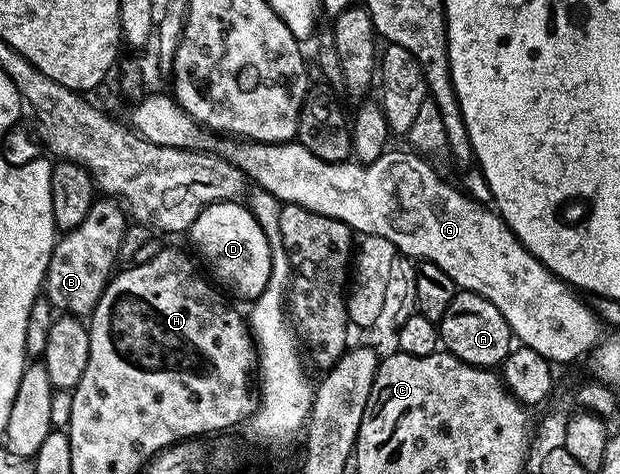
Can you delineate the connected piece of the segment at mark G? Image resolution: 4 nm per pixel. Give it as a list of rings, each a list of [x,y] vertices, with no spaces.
[[[168,92],[165,93],[153,93],[150,97],[143,98],[133,109],[132,128],[151,143],[159,143],[159,147],[216,153],[218,157],[239,167],[239,171],[243,171],[256,188],[265,189],[282,203],[298,205],[307,211],[334,217],[352,229],[354,234],[382,237],[395,243],[397,250],[410,259],[430,261],[435,263],[435,267],[443,267],[443,271],[451,275],[458,290],[478,293],[483,299],[493,303],[510,325],[512,336],[520,344],[531,347],[531,351],[539,351],[539,355],[543,355],[550,363],[573,361],[581,356],[584,358],[592,353],[593,348],[602,340],[602,318],[594,313],[586,302],[584,305],[566,282],[555,276],[544,263],[535,259],[521,246],[520,239],[509,230],[501,216],[480,201],[473,200],[460,188],[457,187],[457,190],[455,186],[448,185],[441,178],[444,176],[424,156],[413,151],[386,151],[382,157],[375,159],[375,163],[367,166],[352,160],[324,161],[311,155],[311,151],[307,151],[307,147],[303,147],[295,139],[263,143],[218,135],[200,125]]]

